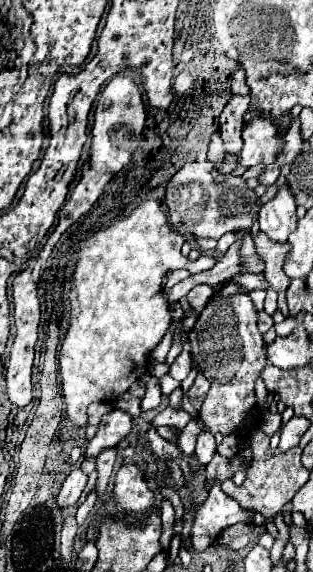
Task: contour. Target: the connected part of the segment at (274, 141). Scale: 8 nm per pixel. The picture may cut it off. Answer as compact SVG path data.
M259 118L245 124L243 150L239 152L239 166L249 168L255 164L271 164L285 144L285 132L279 132L271 122Z

